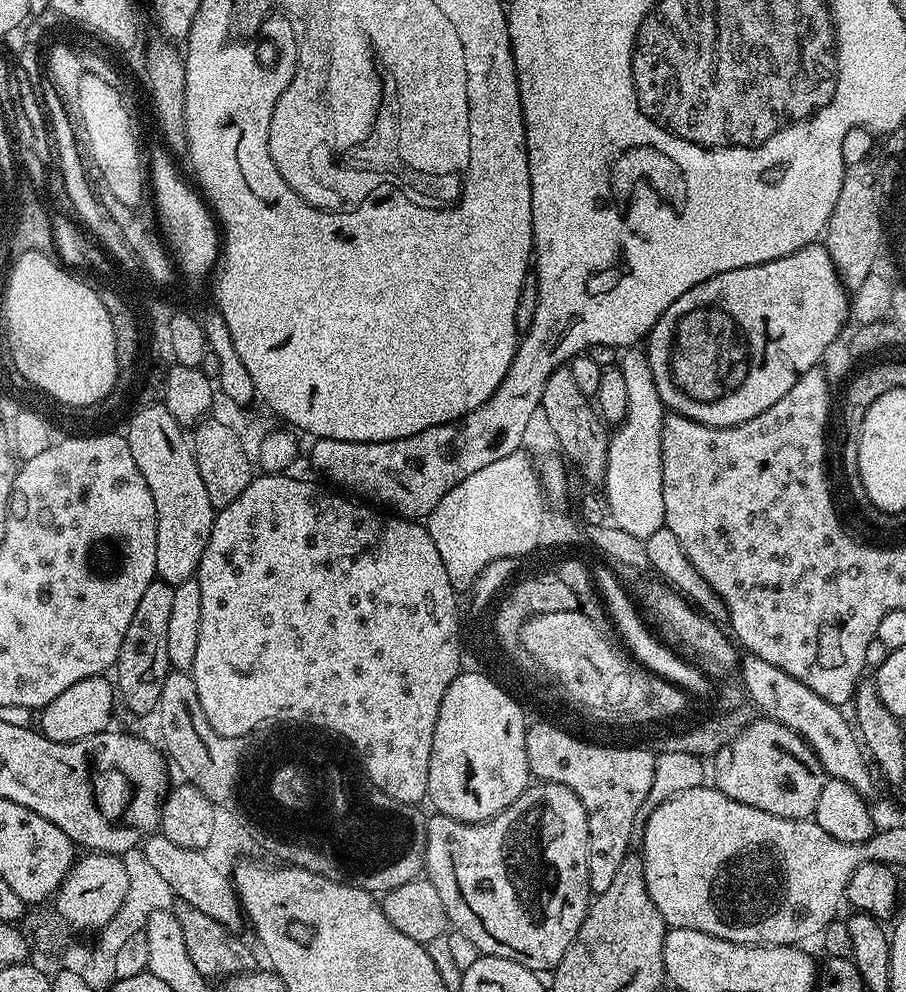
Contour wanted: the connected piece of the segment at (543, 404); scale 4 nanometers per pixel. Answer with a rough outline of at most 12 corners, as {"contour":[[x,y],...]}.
{"contour":[[567,366],[540,412],[581,478],[606,474],[610,432]]}

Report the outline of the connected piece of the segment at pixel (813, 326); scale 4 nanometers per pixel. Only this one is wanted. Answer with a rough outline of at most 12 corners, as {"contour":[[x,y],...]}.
{"contour":[[817,242],[686,290],[665,409],[725,428],[821,363],[850,292]]}

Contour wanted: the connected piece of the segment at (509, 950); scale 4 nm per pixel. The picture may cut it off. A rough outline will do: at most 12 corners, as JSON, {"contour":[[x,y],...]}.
{"contour":[[532,782],[427,817],[424,872],[477,953],[548,974],[594,899],[588,815]]}

